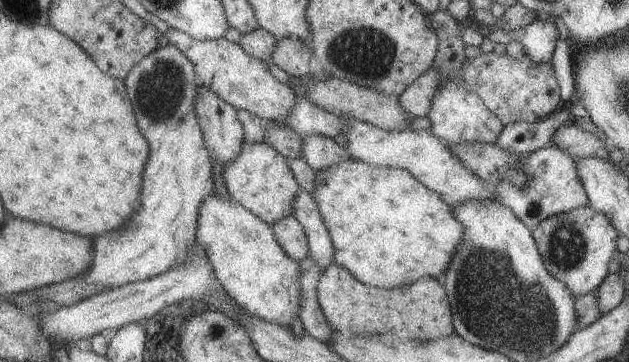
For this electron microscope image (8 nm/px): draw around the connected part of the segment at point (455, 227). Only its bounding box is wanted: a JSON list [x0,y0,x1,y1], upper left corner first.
[312,156,464,289]

